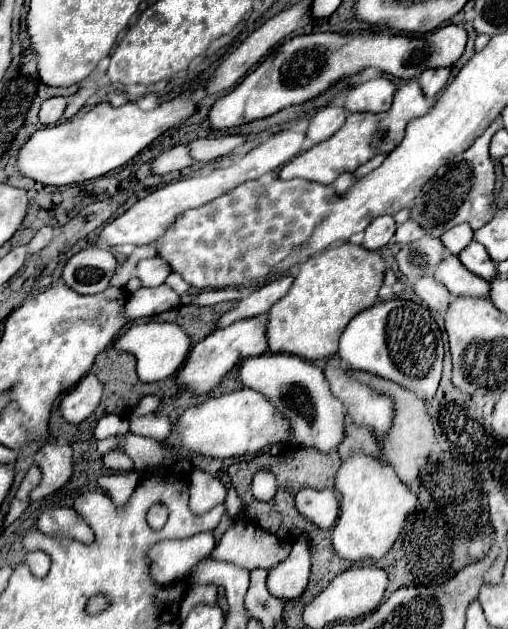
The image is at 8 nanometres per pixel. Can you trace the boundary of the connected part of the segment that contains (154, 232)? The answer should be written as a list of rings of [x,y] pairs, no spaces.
[[[285,131],[281,135],[271,137],[269,141],[261,143],[259,147],[255,147],[253,151],[249,151],[247,155],[243,155],[241,159],[237,159],[233,165],[225,167],[225,169],[215,169],[209,175],[197,175],[191,179],[181,179],[175,183],[169,183],[157,191],[153,191],[151,195],[147,195],[145,199],[137,201],[131,209],[127,209],[123,215],[119,215],[115,221],[111,221],[103,231],[101,231],[101,241],[107,241],[107,245],[115,247],[115,245],[123,245],[123,243],[133,243],[133,245],[147,245],[157,241],[165,229],[175,221],[175,217],[187,209],[193,207],[201,207],[229,191],[233,191],[237,185],[249,181],[249,179],[259,179],[261,175],[265,175],[267,171],[275,171],[279,167],[283,167],[285,163],[289,163],[293,157],[297,157],[301,153],[301,145],[303,145],[305,135],[303,133],[295,133],[295,131]]]

